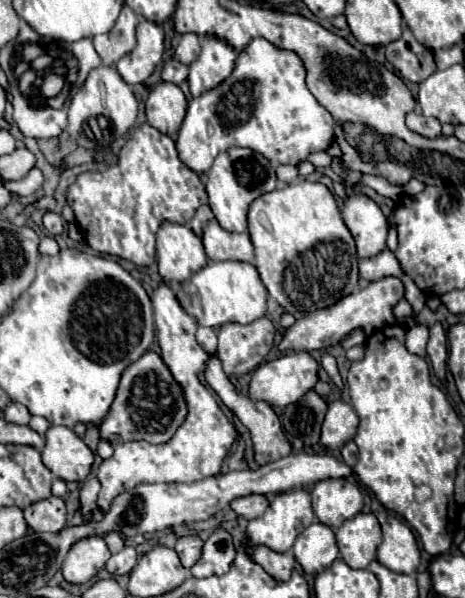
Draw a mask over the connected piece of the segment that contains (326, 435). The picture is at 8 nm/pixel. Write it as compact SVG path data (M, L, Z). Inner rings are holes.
M333 401L329 403L329 409L323 421L321 443L331 451L341 449L347 441L355 437L357 425L359 425L359 417L355 409L345 401Z

